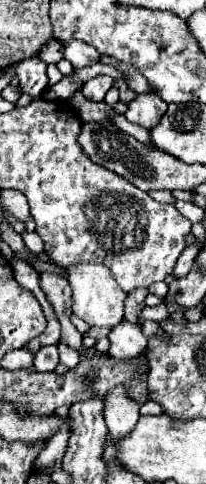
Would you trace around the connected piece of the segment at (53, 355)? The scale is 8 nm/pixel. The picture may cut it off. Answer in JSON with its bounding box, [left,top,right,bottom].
[34,345,58,371]

